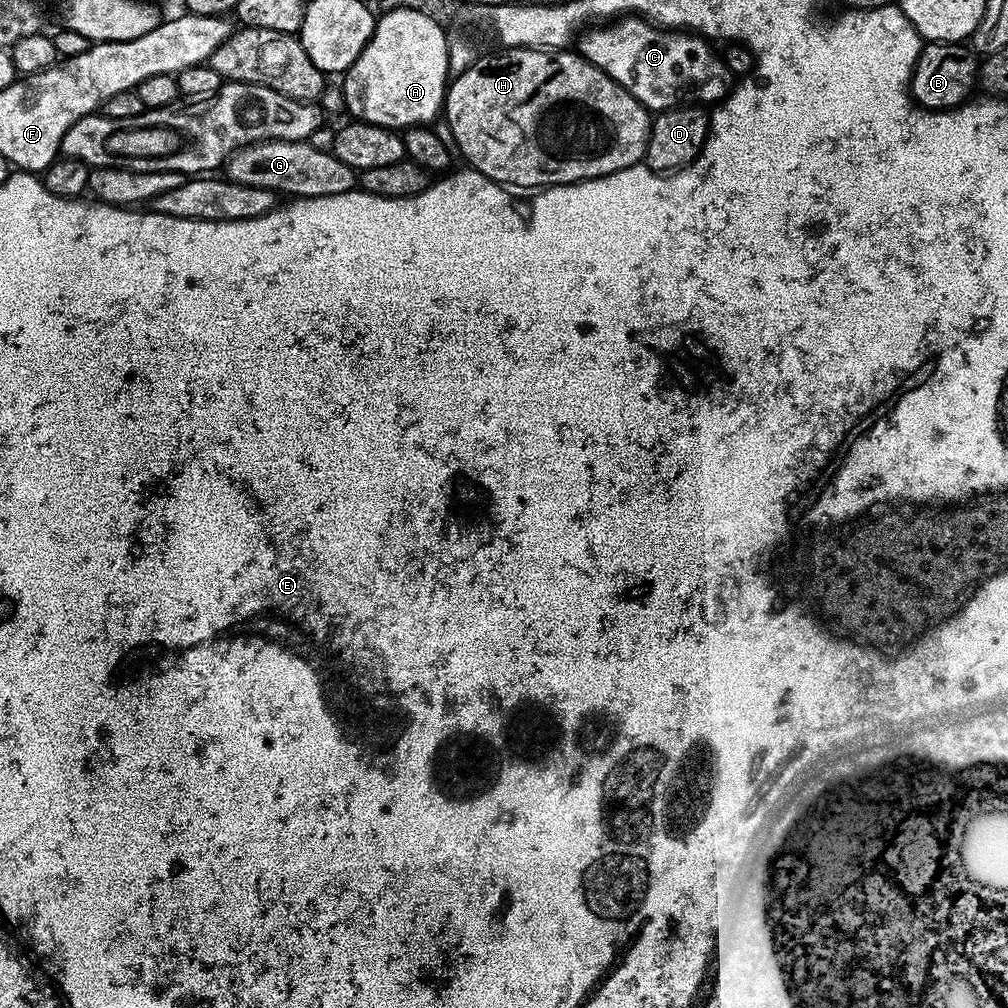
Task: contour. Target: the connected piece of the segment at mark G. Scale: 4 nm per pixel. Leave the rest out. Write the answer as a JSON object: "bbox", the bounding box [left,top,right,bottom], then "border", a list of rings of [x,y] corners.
{"bbox":[226,140,357,198],"border":[[[263,140],[257,144],[245,144],[226,161],[227,179],[239,184],[265,188],[277,194],[289,192],[292,198],[329,196],[351,192],[357,187],[357,169],[346,166],[331,152],[316,150],[303,140]]]}

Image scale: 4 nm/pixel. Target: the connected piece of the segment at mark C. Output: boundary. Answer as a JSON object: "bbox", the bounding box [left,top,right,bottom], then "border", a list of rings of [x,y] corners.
{"bbox":[579,14,734,113],"border":[[[636,14],[613,19],[603,26],[589,27],[579,33],[579,55],[601,68],[653,113],[677,107],[683,100],[704,106],[723,101],[734,87],[734,77],[723,59],[717,53],[715,56],[700,36],[656,27],[664,26],[657,26]]]}

